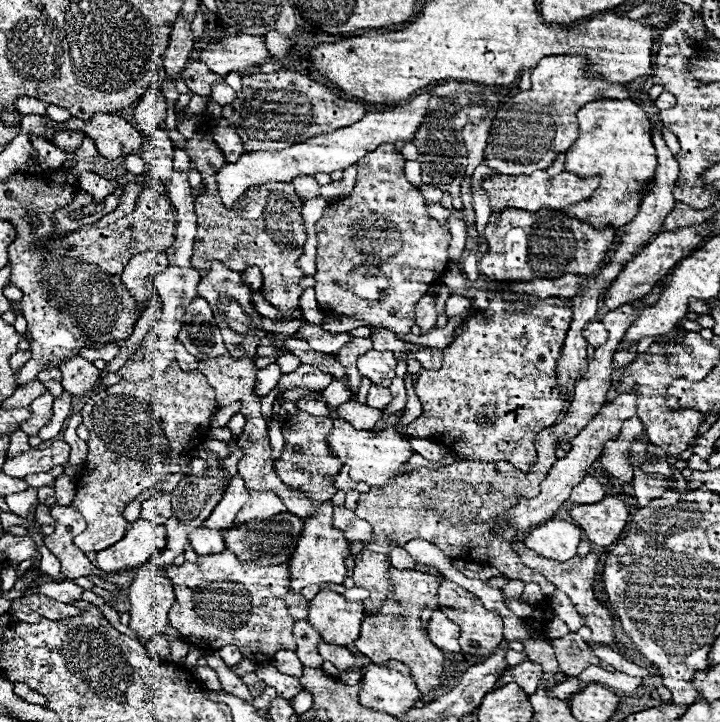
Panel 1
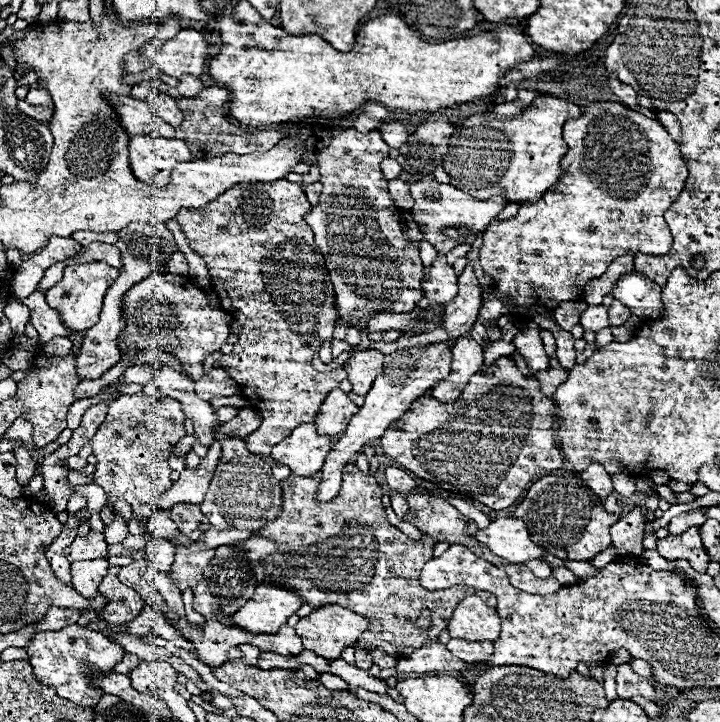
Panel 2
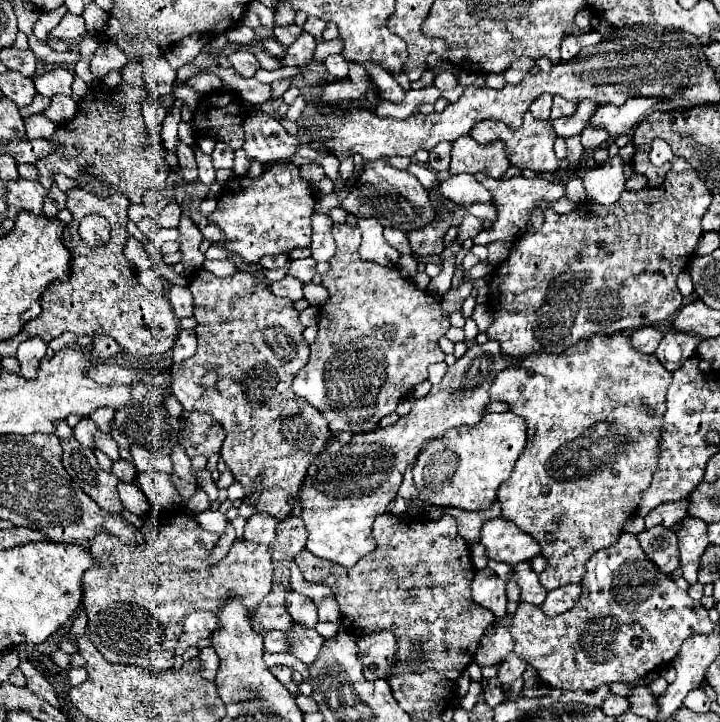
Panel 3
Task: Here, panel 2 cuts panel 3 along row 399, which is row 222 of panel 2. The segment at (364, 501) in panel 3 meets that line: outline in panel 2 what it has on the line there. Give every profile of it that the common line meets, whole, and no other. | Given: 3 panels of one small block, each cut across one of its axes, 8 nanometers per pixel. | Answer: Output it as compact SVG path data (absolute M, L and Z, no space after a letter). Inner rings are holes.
M418 180L416 184L410 182L410 192L412 192L412 198L414 198L414 206L412 206L412 214L414 214L414 220L418 224L424 226L424 238L438 250L440 256L446 256L452 248L460 246L460 244L472 244L476 240L478 234L484 232L484 228L504 210L504 206L508 204L502 196L492 196L492 198L486 198L486 200L478 200L450 184L440 184L440 182L434 182L434 180Z

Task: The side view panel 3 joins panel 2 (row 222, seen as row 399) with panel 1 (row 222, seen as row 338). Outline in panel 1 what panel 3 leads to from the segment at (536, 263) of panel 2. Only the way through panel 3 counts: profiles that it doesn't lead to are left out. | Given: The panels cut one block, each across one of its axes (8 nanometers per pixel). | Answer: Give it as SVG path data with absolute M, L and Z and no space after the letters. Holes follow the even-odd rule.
M632 100L588 102L580 108L578 122L580 138L566 152L566 172L574 172L576 176L600 176L600 184L590 200L560 212L594 224L594 228L622 228L638 214L638 204L644 198L642 184L654 178L656 150L650 136L652 124L646 112Z

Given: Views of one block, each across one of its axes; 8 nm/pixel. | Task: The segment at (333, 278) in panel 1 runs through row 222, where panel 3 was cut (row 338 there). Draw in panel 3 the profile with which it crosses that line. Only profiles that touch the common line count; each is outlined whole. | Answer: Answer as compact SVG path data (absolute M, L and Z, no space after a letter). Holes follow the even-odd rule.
M334 224L332 236L336 240L336 254L330 258L330 270L322 274L322 286L328 290L330 298L326 306L320 306L318 312L318 336L310 346L310 362L294 378L296 396L306 398L322 416L328 420L332 432L372 432L378 428L378 422L396 410L400 398L410 392L416 384L428 378L428 366L444 360L444 352L438 346L438 340L446 334L450 324L450 314L462 308L462 302L472 292L470 278L464 278L458 288L450 288L442 296L432 296L426 290L418 290L412 280L406 280L396 266L380 266L376 262L362 260L358 246L362 234L358 226Z

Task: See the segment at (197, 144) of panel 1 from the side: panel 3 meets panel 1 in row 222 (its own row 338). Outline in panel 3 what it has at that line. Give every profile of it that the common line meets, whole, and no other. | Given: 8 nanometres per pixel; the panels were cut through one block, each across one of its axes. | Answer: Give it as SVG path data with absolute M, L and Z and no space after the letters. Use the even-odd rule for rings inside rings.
M198 270L188 288L194 296L194 330L198 336L198 350L190 360L172 366L172 394L184 406L184 410L202 410L224 426L226 438L220 456L234 474L234 480L244 486L246 496L260 492L260 500L254 504L256 512L268 512L282 522L294 510L288 500L298 494L310 460L314 460L314 456L326 448L326 442L332 436L324 416L306 400L298 398L290 388L294 376L310 358L308 342L302 338L304 326L298 318L300 314L290 300L272 296L268 286L248 272L236 272L232 276L218 278L212 272ZM206 372L218 372L214 388L202 388L202 376ZM258 478L260 488L254 484Z

